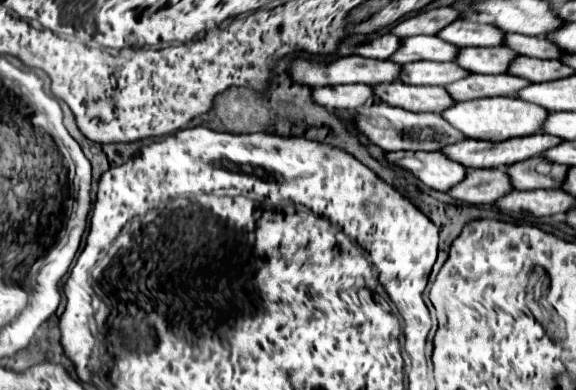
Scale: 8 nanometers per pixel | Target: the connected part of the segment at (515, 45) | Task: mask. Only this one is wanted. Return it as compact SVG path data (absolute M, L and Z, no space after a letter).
M504 34L504 46L520 52L522 56L530 58L554 58L560 56L560 48L552 48L544 38L532 38L532 36L520 36L520 34Z

